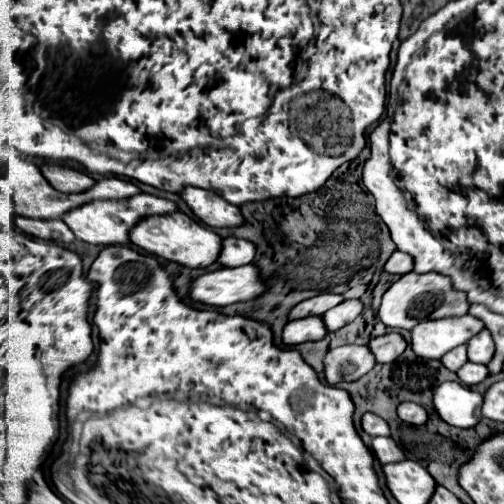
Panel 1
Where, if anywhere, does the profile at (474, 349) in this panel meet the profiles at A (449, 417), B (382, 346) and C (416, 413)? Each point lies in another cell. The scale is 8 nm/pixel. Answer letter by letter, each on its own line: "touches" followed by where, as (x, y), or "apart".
A: apart
B: apart
C: apart

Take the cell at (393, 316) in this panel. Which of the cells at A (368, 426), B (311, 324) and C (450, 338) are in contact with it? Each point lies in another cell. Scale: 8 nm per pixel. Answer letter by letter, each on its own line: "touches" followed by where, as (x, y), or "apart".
A: apart
B: apart
C: touches (438, 319)

